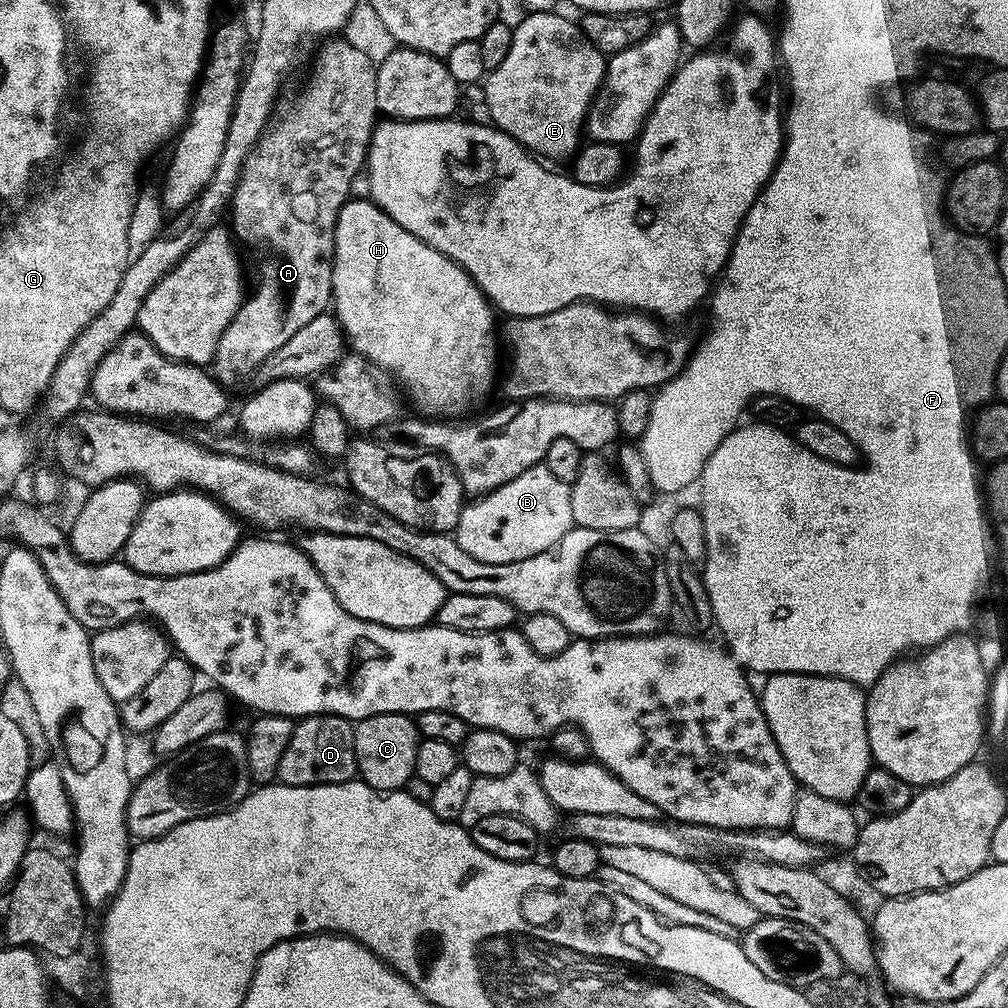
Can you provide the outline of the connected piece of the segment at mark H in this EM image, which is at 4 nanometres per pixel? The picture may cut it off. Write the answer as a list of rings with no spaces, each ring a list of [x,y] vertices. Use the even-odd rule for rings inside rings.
[[[350,198],[340,207],[340,213],[336,219],[336,233],[334,234],[334,258],[332,259],[332,303],[331,311],[334,313],[336,321],[340,324],[340,331],[344,333],[347,347],[355,355],[362,357],[369,364],[375,366],[381,373],[387,374],[397,385],[408,391],[408,396],[412,399],[412,404],[417,408],[417,413],[428,418],[460,418],[472,400],[480,400],[492,388],[492,383],[496,380],[496,320],[494,309],[484,296],[484,291],[470,278],[470,274],[462,266],[458,266],[446,254],[426,246],[410,230],[402,230],[390,214],[386,214],[371,199],[356,200]]]

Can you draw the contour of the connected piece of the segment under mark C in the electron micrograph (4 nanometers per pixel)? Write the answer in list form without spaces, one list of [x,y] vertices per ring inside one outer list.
[[[403,712],[378,714],[355,725],[354,750],[356,751],[356,771],[359,779],[377,788],[379,792],[395,792],[403,789],[409,779],[413,779],[418,758],[421,734],[416,721]]]

